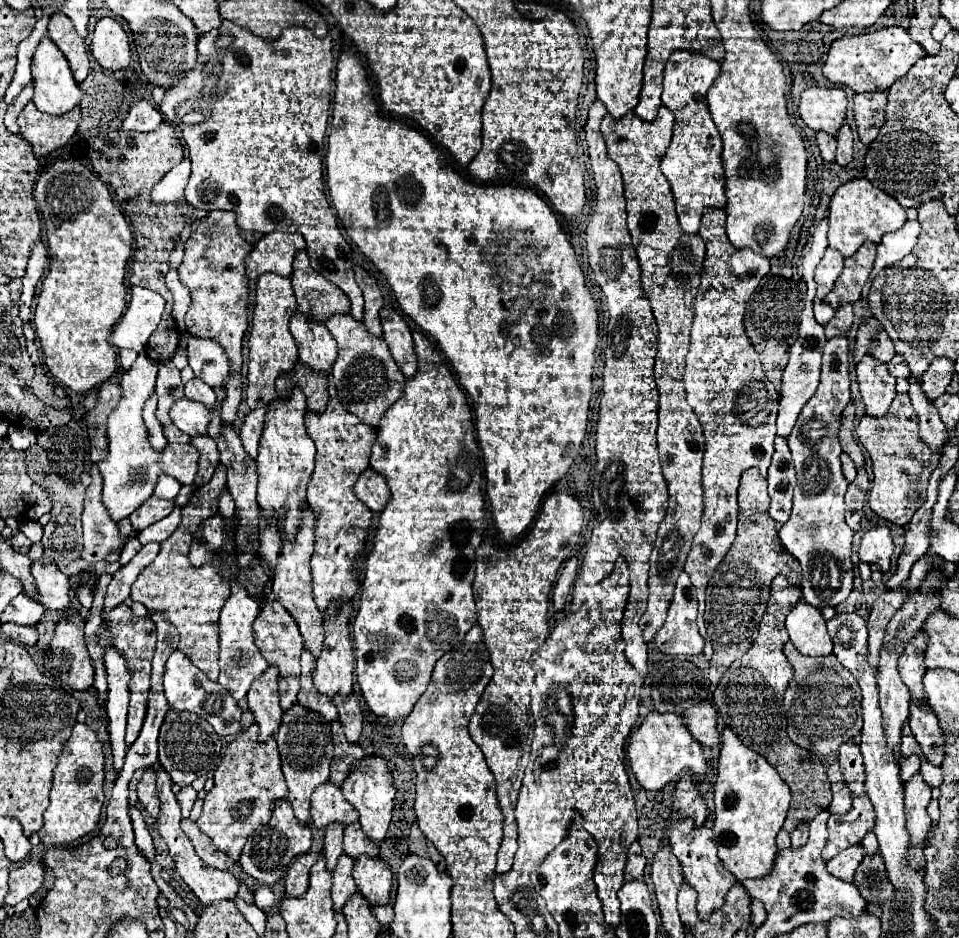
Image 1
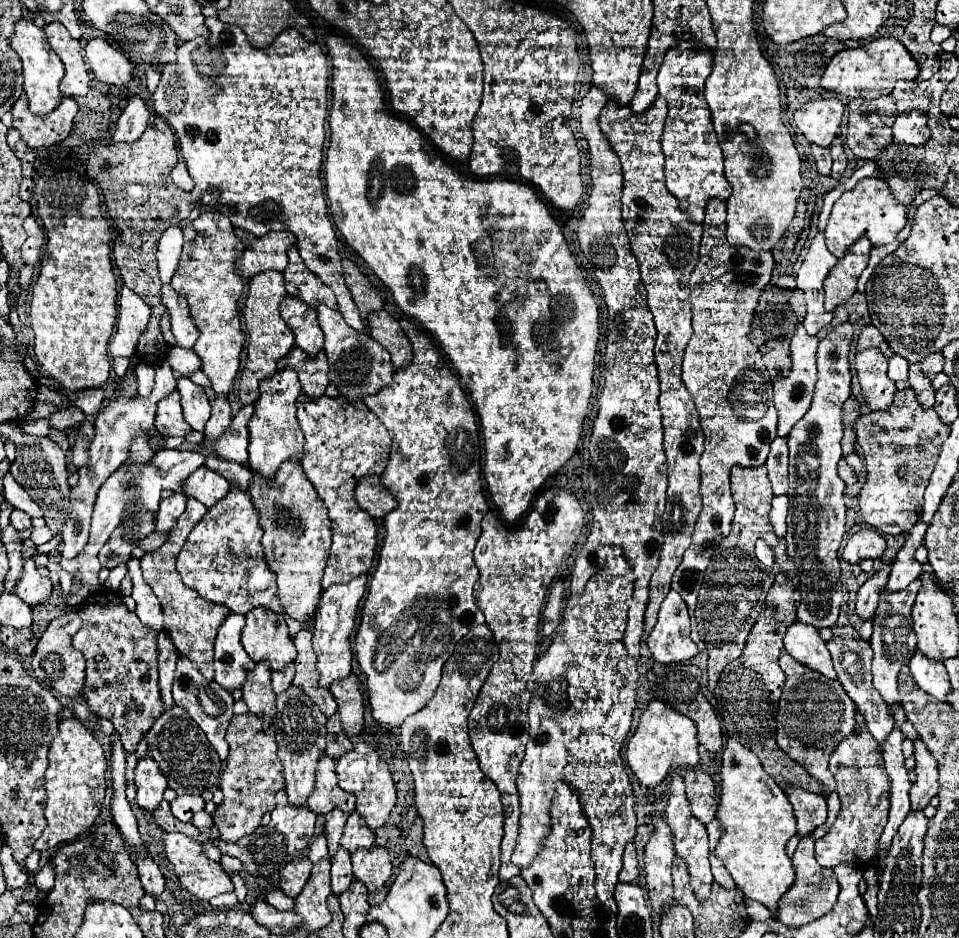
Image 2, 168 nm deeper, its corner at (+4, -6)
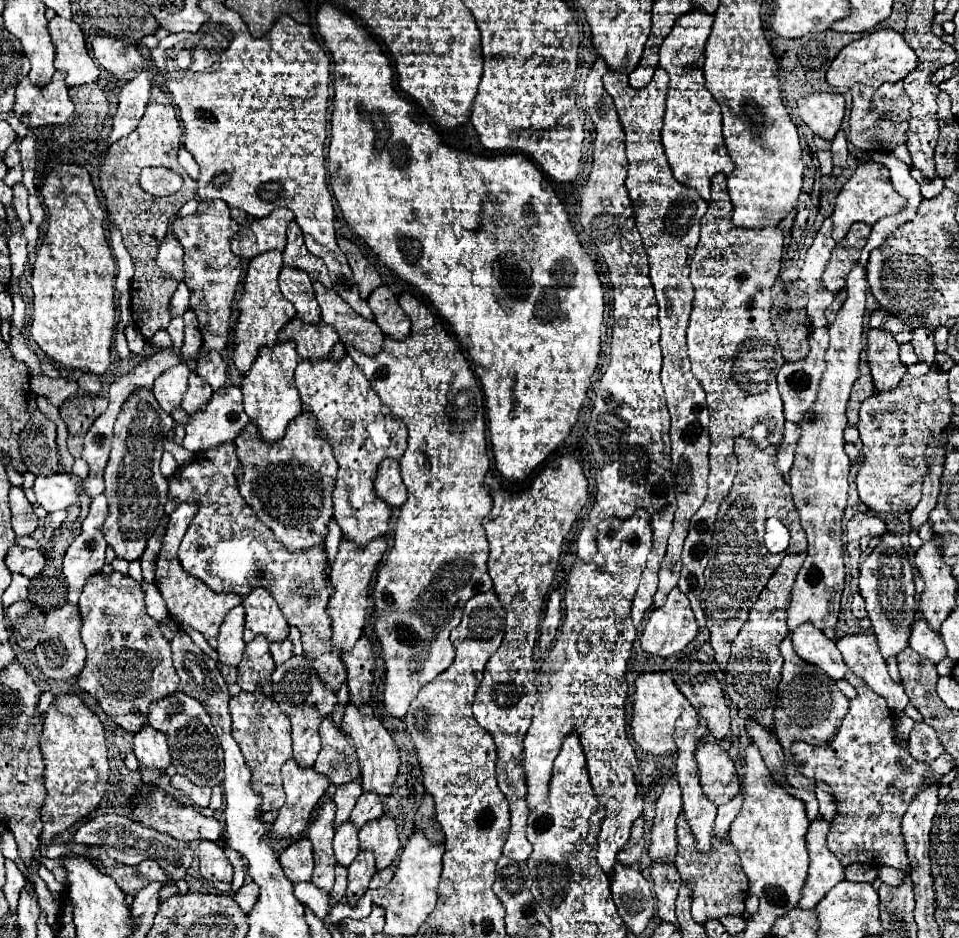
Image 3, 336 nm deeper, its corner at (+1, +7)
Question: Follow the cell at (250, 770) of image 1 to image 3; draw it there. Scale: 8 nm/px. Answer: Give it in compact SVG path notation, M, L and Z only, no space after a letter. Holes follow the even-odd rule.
M241 691L231 697L231 717L233 717L233 737L239 743L249 769L253 771L253 789L263 795L263 809L273 811L285 803L285 791L281 783L281 765L291 757L291 721L273 697L263 691Z

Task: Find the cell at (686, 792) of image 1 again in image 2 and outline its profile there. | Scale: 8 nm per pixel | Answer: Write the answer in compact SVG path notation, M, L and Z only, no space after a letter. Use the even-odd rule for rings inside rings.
M686 770L684 786L686 786L686 796L688 796L694 818L698 818L702 824L710 824L718 808L712 778L700 770Z

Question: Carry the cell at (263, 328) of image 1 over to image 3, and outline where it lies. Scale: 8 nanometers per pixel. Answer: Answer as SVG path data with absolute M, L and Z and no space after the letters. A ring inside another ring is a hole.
M279 251L261 253L251 259L247 275L243 279L243 297L239 301L239 317L233 325L233 361L235 367L245 373L253 365L261 345L275 345L277 331L295 317L295 307L283 297L277 285L277 275L283 267L283 257Z

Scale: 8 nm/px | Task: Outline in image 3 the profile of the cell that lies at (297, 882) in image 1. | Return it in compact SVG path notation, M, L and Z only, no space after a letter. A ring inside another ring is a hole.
M301 837L293 841L281 855L279 863L283 867L283 873L289 881L299 883L299 881L311 881L313 873L313 849L311 841L307 837Z

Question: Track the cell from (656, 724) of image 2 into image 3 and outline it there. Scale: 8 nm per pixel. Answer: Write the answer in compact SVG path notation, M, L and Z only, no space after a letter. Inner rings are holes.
M643 673L635 681L633 693L633 717L631 717L631 735L635 743L651 753L665 755L675 751L675 736L679 721L698 718L696 709L685 699L685 695L677 689L675 681L667 673ZM683 717L683 718L682 718Z

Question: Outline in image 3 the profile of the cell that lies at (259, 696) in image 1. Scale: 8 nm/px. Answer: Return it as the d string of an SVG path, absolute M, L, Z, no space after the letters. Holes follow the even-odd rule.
M257 635L251 643L245 645L243 661L239 663L239 679L243 691L255 691L257 685L263 687L267 695L271 695L271 673L275 669L275 663L269 653L269 641L261 635Z

